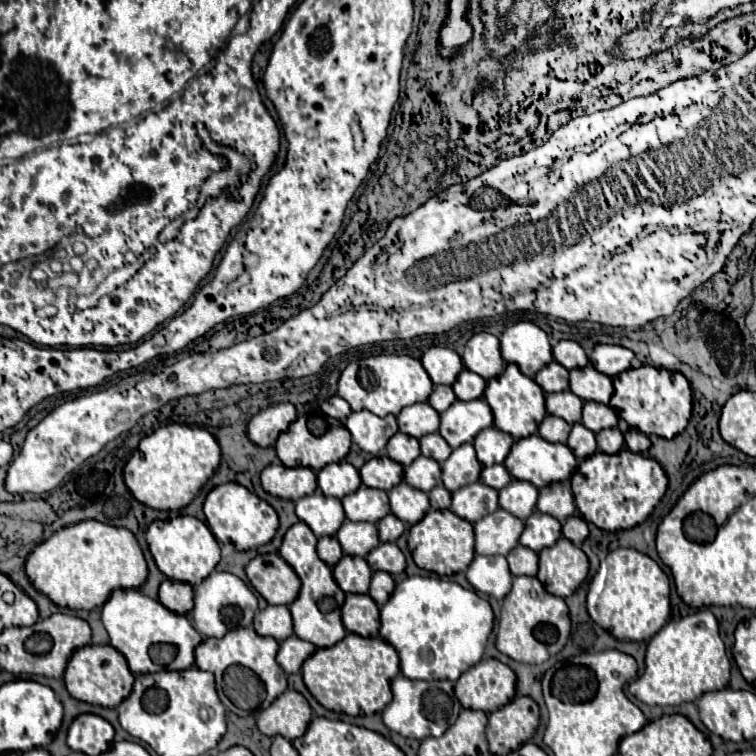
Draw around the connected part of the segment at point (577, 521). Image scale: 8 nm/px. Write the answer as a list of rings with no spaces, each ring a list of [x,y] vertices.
[[[570,516],[568,520],[566,520],[566,524],[562,526],[562,534],[564,534],[564,538],[568,538],[570,542],[574,542],[576,546],[580,546],[582,542],[584,542],[584,538],[588,536],[588,524],[586,524],[586,520],[582,518],[582,516]]]

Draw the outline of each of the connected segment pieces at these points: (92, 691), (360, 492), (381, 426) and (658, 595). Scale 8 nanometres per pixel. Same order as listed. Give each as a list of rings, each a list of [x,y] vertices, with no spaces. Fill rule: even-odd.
[[[88,644],[84,648],[78,648],[72,654],[64,674],[64,682],[70,696],[74,696],[76,700],[104,706],[104,708],[116,708],[132,692],[134,674],[130,672],[126,658],[116,648]]]
[[[364,484],[356,492],[344,496],[342,506],[346,510],[346,518],[352,522],[378,522],[390,512],[388,494]]]
[[[368,410],[352,412],[346,420],[346,428],[350,430],[354,444],[372,456],[376,456],[398,432],[398,424],[392,414],[380,418]]]
[[[618,548],[600,563],[588,588],[586,606],[590,618],[616,640],[646,642],[670,618],[670,580],[650,556],[634,548]]]

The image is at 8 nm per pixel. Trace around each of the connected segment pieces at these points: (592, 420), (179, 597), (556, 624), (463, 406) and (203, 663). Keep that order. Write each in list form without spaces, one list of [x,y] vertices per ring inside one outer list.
[[[584,402],[584,412],[582,412],[582,424],[586,428],[592,428],[592,432],[604,430],[604,428],[614,428],[620,424],[620,414],[598,402]]]
[[[166,578],[160,586],[160,602],[176,614],[188,614],[194,606],[192,604],[192,586]]]
[[[516,576],[510,594],[502,602],[500,628],[496,636],[496,648],[512,660],[524,664],[542,664],[550,656],[558,654],[570,636],[568,606],[562,598],[544,590],[540,580],[530,576]]]
[[[456,400],[446,412],[440,414],[440,436],[448,440],[452,448],[460,444],[472,442],[476,434],[488,426],[492,426],[492,410],[488,408],[486,400],[472,400],[462,402]]]
[[[236,628],[228,632],[224,638],[206,638],[198,648],[196,648],[196,666],[200,670],[208,670],[215,676],[215,687],[219,696],[225,696],[222,689],[224,670],[232,664],[242,664],[250,670],[254,670],[264,686],[266,686],[266,700],[262,702],[262,708],[268,708],[288,686],[288,676],[286,672],[278,666],[276,662],[276,652],[278,652],[278,642],[266,636],[258,636],[254,628]]]

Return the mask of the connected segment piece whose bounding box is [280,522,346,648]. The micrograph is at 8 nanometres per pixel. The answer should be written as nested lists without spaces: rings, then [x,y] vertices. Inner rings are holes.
[[[294,524],[280,546],[280,556],[294,568],[302,582],[302,590],[298,598],[290,604],[290,614],[294,620],[294,632],[298,638],[312,642],[318,648],[328,648],[340,642],[346,636],[346,628],[340,618],[340,606],[344,604],[344,592],[336,584],[332,576],[332,568],[324,564],[316,554],[316,536],[314,532],[304,524]]]

